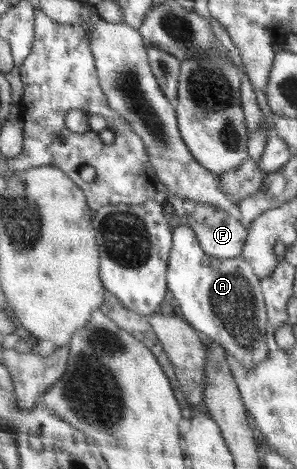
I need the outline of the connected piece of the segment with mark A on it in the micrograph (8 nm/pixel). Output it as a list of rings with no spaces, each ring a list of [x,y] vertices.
[[[186,224],[173,230],[172,248],[167,264],[166,284],[173,293],[179,315],[206,340],[224,347],[227,355],[232,356],[244,369],[254,369],[266,357],[269,346],[266,342],[267,314],[264,297],[260,288],[260,277],[241,257],[219,259],[207,255],[199,245],[195,232]]]

